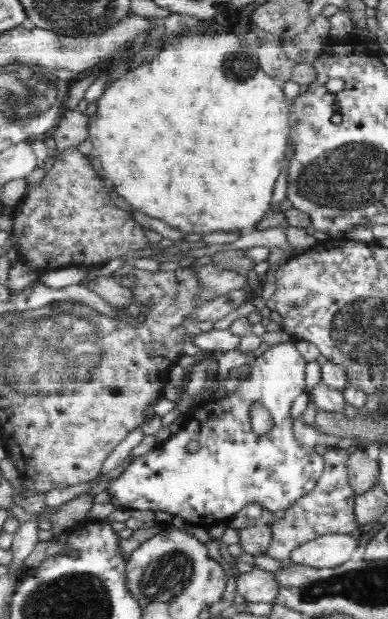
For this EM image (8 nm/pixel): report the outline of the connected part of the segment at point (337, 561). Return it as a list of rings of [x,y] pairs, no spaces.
[[[358,534],[320,535],[296,547],[290,561],[318,569],[339,567],[351,559],[359,545]]]

